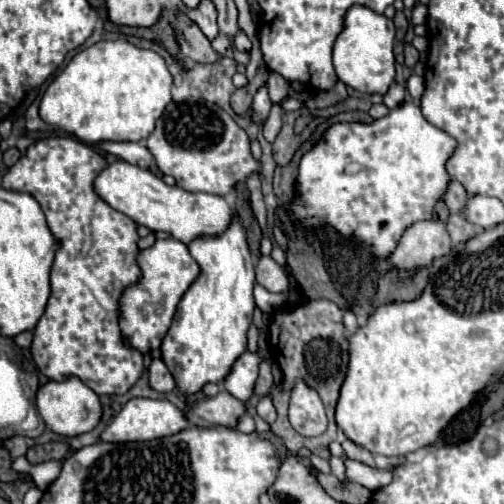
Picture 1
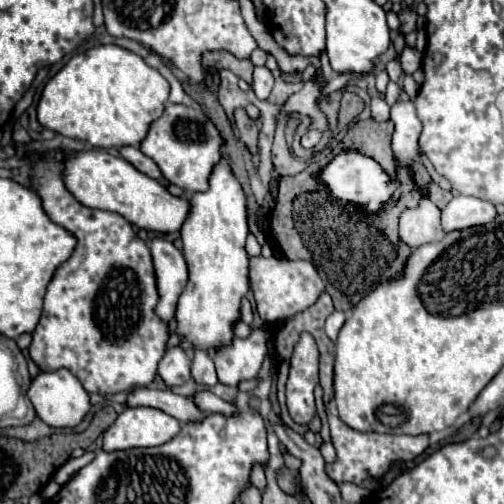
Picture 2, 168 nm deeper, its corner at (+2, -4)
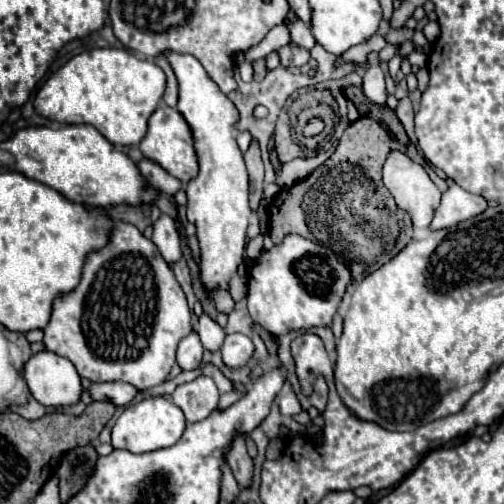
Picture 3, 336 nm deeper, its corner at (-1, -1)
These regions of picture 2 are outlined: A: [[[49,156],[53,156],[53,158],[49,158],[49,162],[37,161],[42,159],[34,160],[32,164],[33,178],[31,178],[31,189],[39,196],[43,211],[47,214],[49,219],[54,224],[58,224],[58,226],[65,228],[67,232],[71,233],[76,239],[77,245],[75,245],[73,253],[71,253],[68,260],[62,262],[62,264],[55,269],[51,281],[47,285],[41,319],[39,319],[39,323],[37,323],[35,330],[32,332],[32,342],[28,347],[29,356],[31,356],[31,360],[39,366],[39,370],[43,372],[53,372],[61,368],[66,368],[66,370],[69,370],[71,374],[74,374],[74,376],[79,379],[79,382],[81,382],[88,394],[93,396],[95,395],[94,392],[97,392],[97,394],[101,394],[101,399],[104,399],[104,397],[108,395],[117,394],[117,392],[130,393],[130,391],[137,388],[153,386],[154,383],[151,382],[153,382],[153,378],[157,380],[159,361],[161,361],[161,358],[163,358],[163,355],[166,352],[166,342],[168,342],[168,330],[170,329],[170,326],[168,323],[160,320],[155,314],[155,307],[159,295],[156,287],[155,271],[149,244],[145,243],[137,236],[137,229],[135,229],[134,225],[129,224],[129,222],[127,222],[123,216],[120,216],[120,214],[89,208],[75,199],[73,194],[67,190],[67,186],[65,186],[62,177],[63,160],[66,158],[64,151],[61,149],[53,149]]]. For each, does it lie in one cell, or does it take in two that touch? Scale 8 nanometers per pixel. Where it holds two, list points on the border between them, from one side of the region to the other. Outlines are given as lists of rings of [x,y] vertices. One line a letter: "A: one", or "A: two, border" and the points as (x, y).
A: one

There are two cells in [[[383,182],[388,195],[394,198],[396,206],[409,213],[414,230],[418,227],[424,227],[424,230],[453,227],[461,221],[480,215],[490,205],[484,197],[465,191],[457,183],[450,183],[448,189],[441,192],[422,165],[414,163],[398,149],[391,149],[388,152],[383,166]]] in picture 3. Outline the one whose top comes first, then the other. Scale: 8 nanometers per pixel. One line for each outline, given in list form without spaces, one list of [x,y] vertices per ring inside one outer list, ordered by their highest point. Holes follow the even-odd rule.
[[[391,149],[383,166],[383,182],[387,187],[388,195],[394,198],[396,206],[409,213],[414,225],[412,229],[417,230],[418,227],[424,227],[424,230],[428,230],[435,209],[440,205],[442,192],[430,179],[426,169],[419,163],[414,163],[402,151]]]
[[[450,183],[448,189],[442,192],[440,205],[435,209],[428,230],[453,227],[480,215],[489,205],[484,197],[465,191],[457,183]]]

